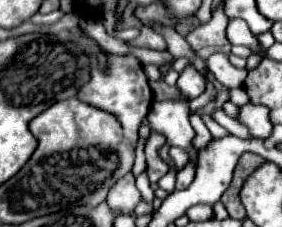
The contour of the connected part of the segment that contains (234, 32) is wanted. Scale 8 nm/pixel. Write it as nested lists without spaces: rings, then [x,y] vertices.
[[[230,20],[228,22],[228,28],[226,28],[226,36],[228,36],[230,44],[242,44],[242,46],[250,48],[254,54],[266,56],[266,48],[262,48],[262,44],[248,30],[248,26],[246,26],[244,20]]]

